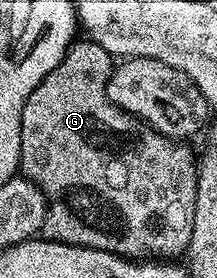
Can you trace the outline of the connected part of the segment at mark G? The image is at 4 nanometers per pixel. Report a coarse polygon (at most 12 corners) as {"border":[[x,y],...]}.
{"border":[[80,38],[22,106],[43,235],[188,251],[197,157],[108,152],[110,57]]}

